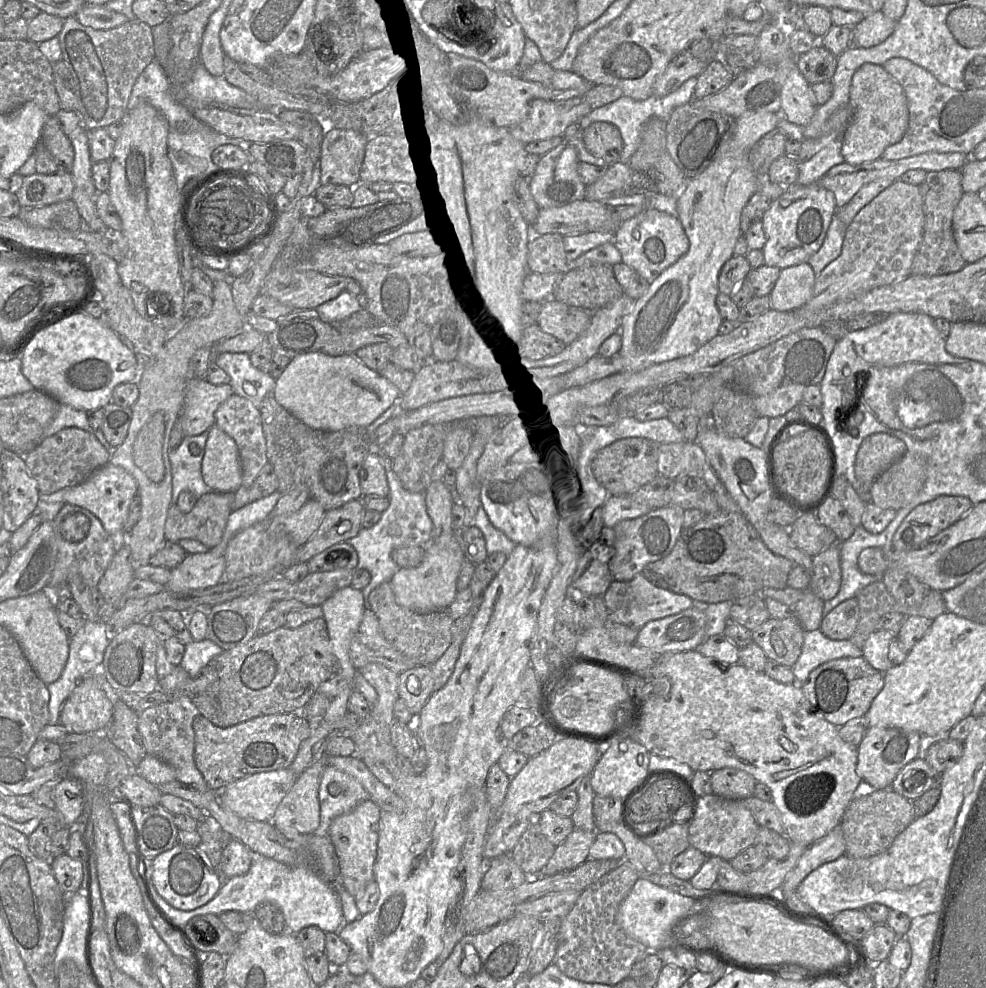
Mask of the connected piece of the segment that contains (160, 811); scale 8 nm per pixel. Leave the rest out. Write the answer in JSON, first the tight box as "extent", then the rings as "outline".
{"extent":[131,806,178,859],"outline":[[[131,806],[137,847],[143,857],[154,859],[178,843],[178,828],[172,813],[163,806]]]}

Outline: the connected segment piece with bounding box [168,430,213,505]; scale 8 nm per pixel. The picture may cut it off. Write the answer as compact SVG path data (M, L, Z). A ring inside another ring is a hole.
M209 430L197 436L184 436L176 449L169 449L172 472L172 504L177 504L181 492L189 491L197 499L213 492L204 482L201 464Z

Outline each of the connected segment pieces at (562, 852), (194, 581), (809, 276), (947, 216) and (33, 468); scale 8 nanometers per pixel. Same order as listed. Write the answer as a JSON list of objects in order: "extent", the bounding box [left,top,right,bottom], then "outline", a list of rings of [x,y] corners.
[{"extent":[539,828,597,876],"outline":[[[574,828],[568,837],[554,851],[552,857],[541,869],[539,876],[553,876],[572,870],[585,862],[597,831],[583,831]]]},{"extent":[165,551,225,594],"outline":[[[211,551],[188,555],[184,562],[171,570],[171,577],[165,586],[173,594],[184,594],[218,585],[224,579],[225,557],[214,555]]]},{"extent":[769,263,815,312],"outline":[[[809,263],[781,269],[779,278],[769,294],[771,309],[785,312],[805,305],[813,294],[815,278]]]},{"extent":[911,169,967,276],"outline":[[[947,169],[927,172],[919,187],[923,197],[924,228],[921,243],[913,258],[911,274],[934,276],[957,272],[967,264],[958,249],[952,228],[953,213],[963,195],[961,171]]]},{"extent":[24,427,110,494],"outline":[[[67,427],[46,437],[24,455],[26,466],[37,482],[41,494],[53,494],[60,489],[84,482],[96,470],[109,463],[110,453],[94,434],[77,427]]]}]

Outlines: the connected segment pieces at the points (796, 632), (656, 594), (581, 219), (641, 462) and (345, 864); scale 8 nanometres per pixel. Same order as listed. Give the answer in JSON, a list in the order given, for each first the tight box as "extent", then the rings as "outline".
[{"extent":[752,615,804,668],"outline":[[[793,615],[782,620],[769,618],[752,631],[752,642],[756,643],[764,651],[767,659],[792,668],[802,652],[804,630]]]},{"extent":[603,573,696,630],"outline":[[[642,573],[629,581],[613,580],[603,595],[603,600],[608,611],[607,618],[636,630],[640,630],[650,621],[680,613],[696,605],[689,596],[676,594],[654,585]]]},{"extent":[531,198,621,236],"outline":[[[583,198],[561,207],[540,209],[531,230],[535,236],[549,233],[570,236],[592,231],[615,233],[621,223],[607,203]]]},{"extent":[593,437,661,495],"outline":[[[640,437],[624,438],[601,449],[593,459],[599,481],[614,495],[631,495],[658,476],[658,449],[661,444]]]},{"extent":[328,798,381,898],"outline":[[[368,798],[350,812],[333,819],[328,830],[339,859],[340,884],[354,898],[362,897],[367,884],[374,880],[381,812],[378,804]]]}]

